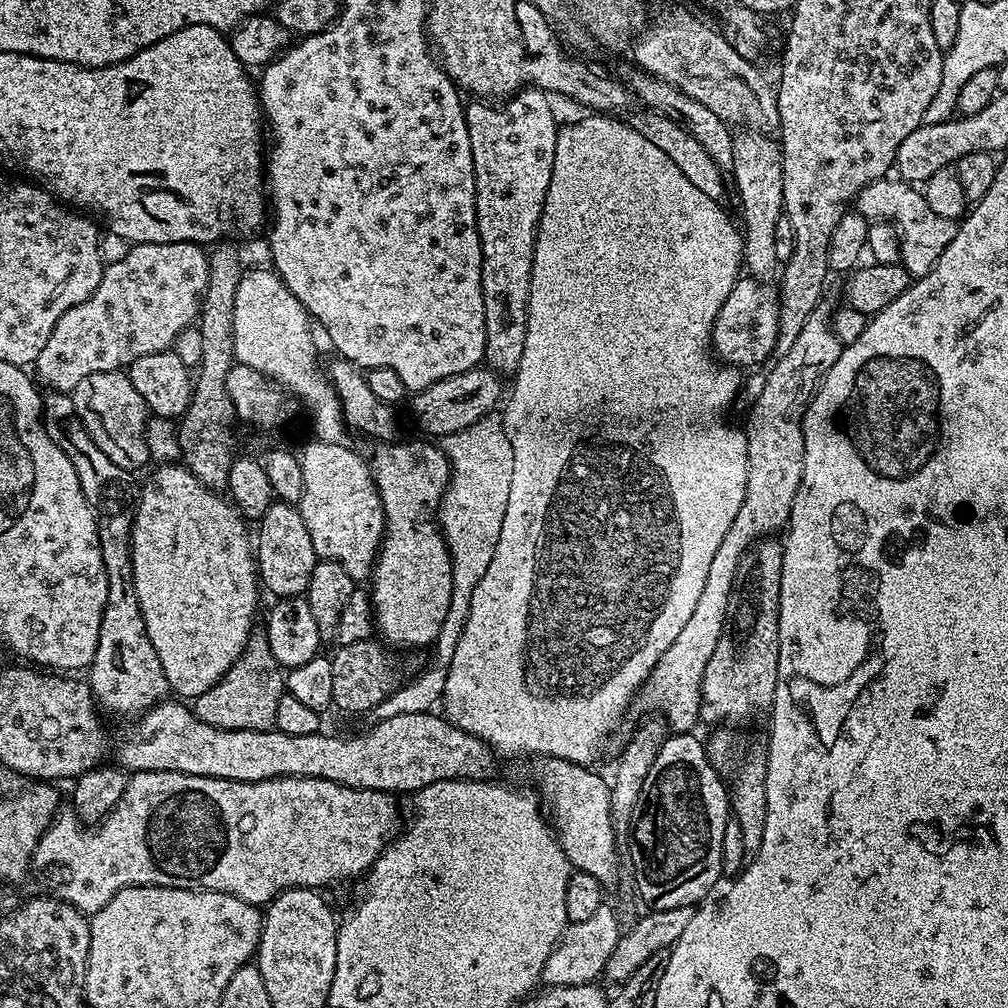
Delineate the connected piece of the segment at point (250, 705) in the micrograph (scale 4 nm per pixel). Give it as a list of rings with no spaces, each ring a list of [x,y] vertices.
[[[253,630],[238,662],[210,690],[194,700],[196,717],[210,726],[226,730],[254,730],[271,732],[276,727],[275,712],[278,698],[286,695],[286,672],[270,654],[270,642],[262,630]]]

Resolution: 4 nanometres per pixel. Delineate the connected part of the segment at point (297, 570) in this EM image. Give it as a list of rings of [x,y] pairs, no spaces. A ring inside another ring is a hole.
[[[274,502],[270,510],[258,521],[260,533],[254,536],[254,555],[256,558],[256,570],[258,580],[265,589],[273,592],[273,597],[287,598],[289,596],[304,596],[308,591],[310,574],[314,574],[314,566],[317,562],[314,542],[310,542],[310,530],[306,530],[306,522],[302,522],[302,514],[295,504]]]

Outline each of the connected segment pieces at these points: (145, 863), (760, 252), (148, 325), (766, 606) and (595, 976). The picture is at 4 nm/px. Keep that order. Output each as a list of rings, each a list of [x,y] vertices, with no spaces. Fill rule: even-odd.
[[[134,772],[131,773],[122,798],[111,812],[95,826],[85,826],[75,811],[61,811],[40,835],[38,846],[34,846],[32,855],[33,873],[40,875],[47,891],[60,900],[72,904],[78,911],[95,914],[118,894],[123,888],[133,888],[139,884],[153,884],[167,888],[195,888],[206,892],[226,892],[231,896],[242,898],[247,904],[267,906],[274,897],[288,888],[314,888],[324,890],[327,884],[335,880],[348,880],[351,876],[367,873],[372,863],[384,852],[386,845],[397,835],[400,824],[400,808],[396,805],[397,797],[391,792],[351,788],[338,782],[330,782],[326,778],[306,778],[305,776],[279,776],[258,782],[238,782],[226,778],[210,778],[195,776],[181,772]]]
[[[740,130],[734,136],[734,162],[730,165],[730,176],[736,179],[736,192],[740,195],[740,216],[744,219],[742,223],[742,235],[744,237],[744,264],[753,277],[768,278],[778,261],[774,254],[774,242],[782,228],[782,213],[784,210],[784,199],[782,198],[782,153],[779,143],[772,140],[771,135],[760,130]]]
[[[190,242],[132,244],[126,258],[105,267],[98,290],[94,290],[86,302],[66,310],[66,314],[58,318],[54,334],[50,334],[46,346],[42,346],[42,354],[36,356],[35,379],[45,389],[71,394],[74,386],[90,374],[118,372],[146,354],[169,351],[178,334],[197,323],[208,285],[208,258],[209,253],[201,245]]]
[[[765,538],[757,540],[749,548],[738,566],[722,638],[718,638],[718,646],[714,646],[714,654],[710,656],[710,662],[706,664],[706,674],[702,678],[700,719],[705,725],[708,723],[716,726],[721,722],[732,722],[728,720],[752,720],[759,712],[767,713],[772,707],[778,682],[778,614],[783,557],[783,543],[776,538]]]
[[[601,906],[594,913],[594,918],[586,918],[586,922],[569,924],[556,949],[546,958],[546,966],[542,977],[548,986],[561,988],[562,986],[578,986],[591,984],[601,979],[606,962],[610,954],[614,954],[614,946],[618,946],[622,935],[622,925],[615,907]]]

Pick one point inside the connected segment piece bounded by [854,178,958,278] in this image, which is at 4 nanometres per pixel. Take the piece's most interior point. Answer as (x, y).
(924, 235)

